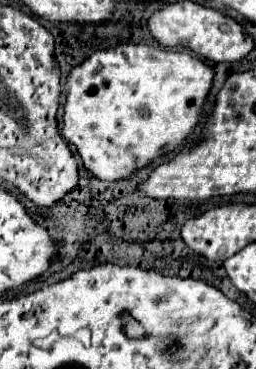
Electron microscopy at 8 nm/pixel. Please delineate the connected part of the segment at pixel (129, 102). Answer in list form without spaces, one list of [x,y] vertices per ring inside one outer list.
[[[119,43],[115,47],[99,49],[81,65],[73,67],[65,79],[67,103],[63,113],[65,127],[61,129],[61,135],[77,147],[85,169],[95,177],[107,181],[129,177],[135,169],[149,165],[157,155],[183,143],[203,113],[211,79],[211,67],[185,51],[151,47],[145,43]]]

